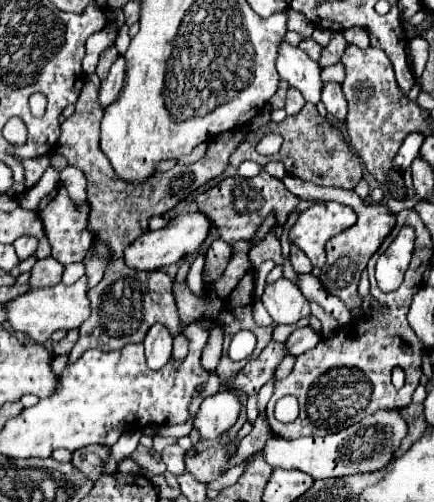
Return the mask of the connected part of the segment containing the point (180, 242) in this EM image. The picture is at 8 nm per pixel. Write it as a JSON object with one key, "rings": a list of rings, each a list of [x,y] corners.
{"rings":[[[201,212],[179,214],[173,220],[169,220],[165,228],[161,228],[161,230],[149,230],[143,236],[139,236],[131,246],[127,246],[125,264],[131,270],[145,270],[145,272],[177,264],[183,256],[193,254],[193,252],[199,250],[199,246],[203,244],[203,240],[209,234],[209,228],[211,228],[211,220],[205,214],[201,214]]]}

